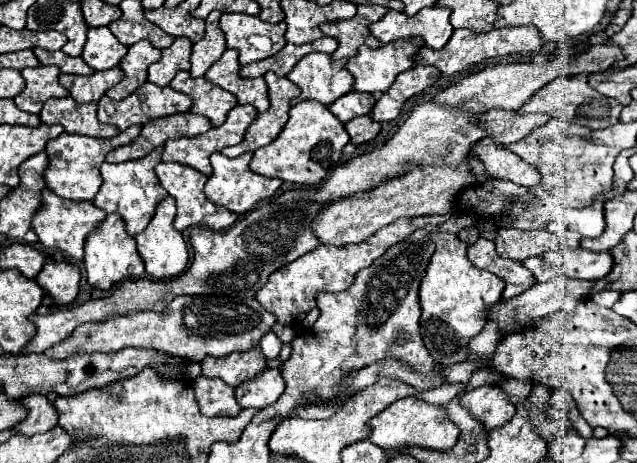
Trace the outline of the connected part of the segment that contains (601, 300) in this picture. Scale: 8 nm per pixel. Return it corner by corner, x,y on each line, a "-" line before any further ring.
598,292
598,294
592,296
592,300
598,306
606,306
606,308
612,308
618,298
620,298
620,292

